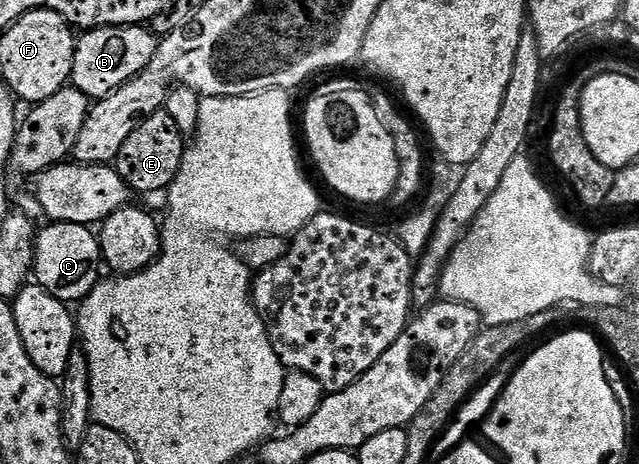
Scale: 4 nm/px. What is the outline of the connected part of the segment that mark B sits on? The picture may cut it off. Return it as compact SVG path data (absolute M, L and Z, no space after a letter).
M147 26L93 28L84 31L75 41L70 83L92 101L101 100L104 96L113 94L113 90L129 82L137 74L141 74L145 66L149 66L156 43L156 33Z

